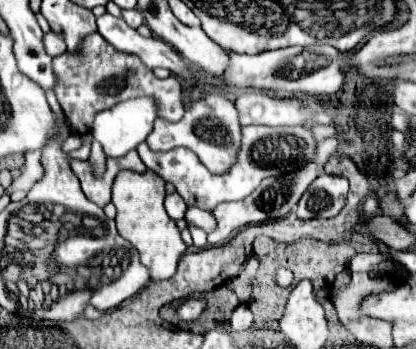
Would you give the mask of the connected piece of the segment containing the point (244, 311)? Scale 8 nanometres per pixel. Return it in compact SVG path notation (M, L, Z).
M240 304L236 308L236 312L232 313L232 318L228 320L228 326L230 330L236 330L236 328L242 328L242 326L250 326L254 323L254 314L248 310L248 304Z

